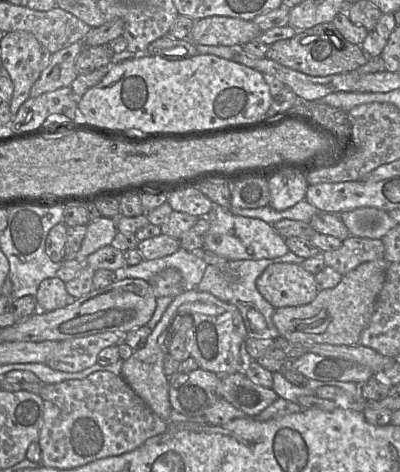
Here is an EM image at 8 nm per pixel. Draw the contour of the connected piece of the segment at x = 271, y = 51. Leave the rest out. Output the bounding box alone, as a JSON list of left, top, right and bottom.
[266,22,368,76]

